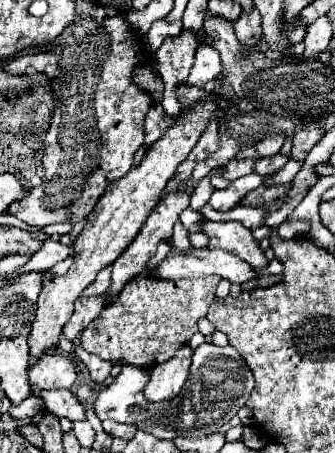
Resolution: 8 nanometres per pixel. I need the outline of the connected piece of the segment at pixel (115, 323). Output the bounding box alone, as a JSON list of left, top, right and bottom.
[80,276,220,366]

